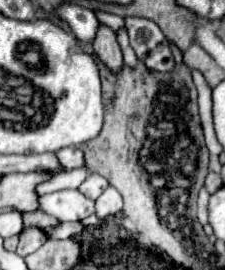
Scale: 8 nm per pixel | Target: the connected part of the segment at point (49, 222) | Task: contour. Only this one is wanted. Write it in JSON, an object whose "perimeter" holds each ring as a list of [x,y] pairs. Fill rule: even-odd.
{"perimeter":[[[39,211],[21,213],[21,215],[23,215],[23,223],[25,223],[25,227],[41,227],[43,231],[47,231],[49,227],[53,227],[53,225],[59,223],[55,217],[47,217],[45,213],[39,213]]]}

